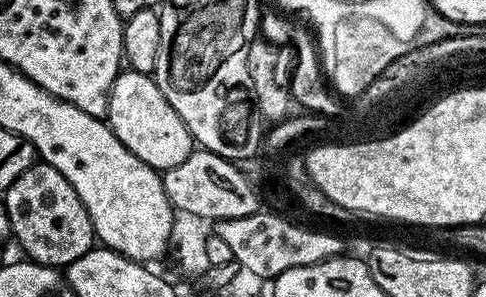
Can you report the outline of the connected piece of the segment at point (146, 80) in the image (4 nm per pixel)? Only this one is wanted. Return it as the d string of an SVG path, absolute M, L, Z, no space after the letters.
M119 72L110 91L105 119L116 138L120 138L120 142L124 142L124 146L150 168L165 170L180 166L180 162L184 162L184 158L195 151L194 137L190 135L188 126L184 126L180 114L172 110L168 98L160 94L160 86L153 75L145 72Z

